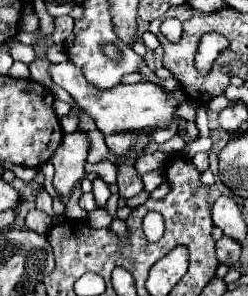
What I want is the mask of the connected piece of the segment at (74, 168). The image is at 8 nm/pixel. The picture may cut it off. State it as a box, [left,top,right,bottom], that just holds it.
[51,133,89,197]

